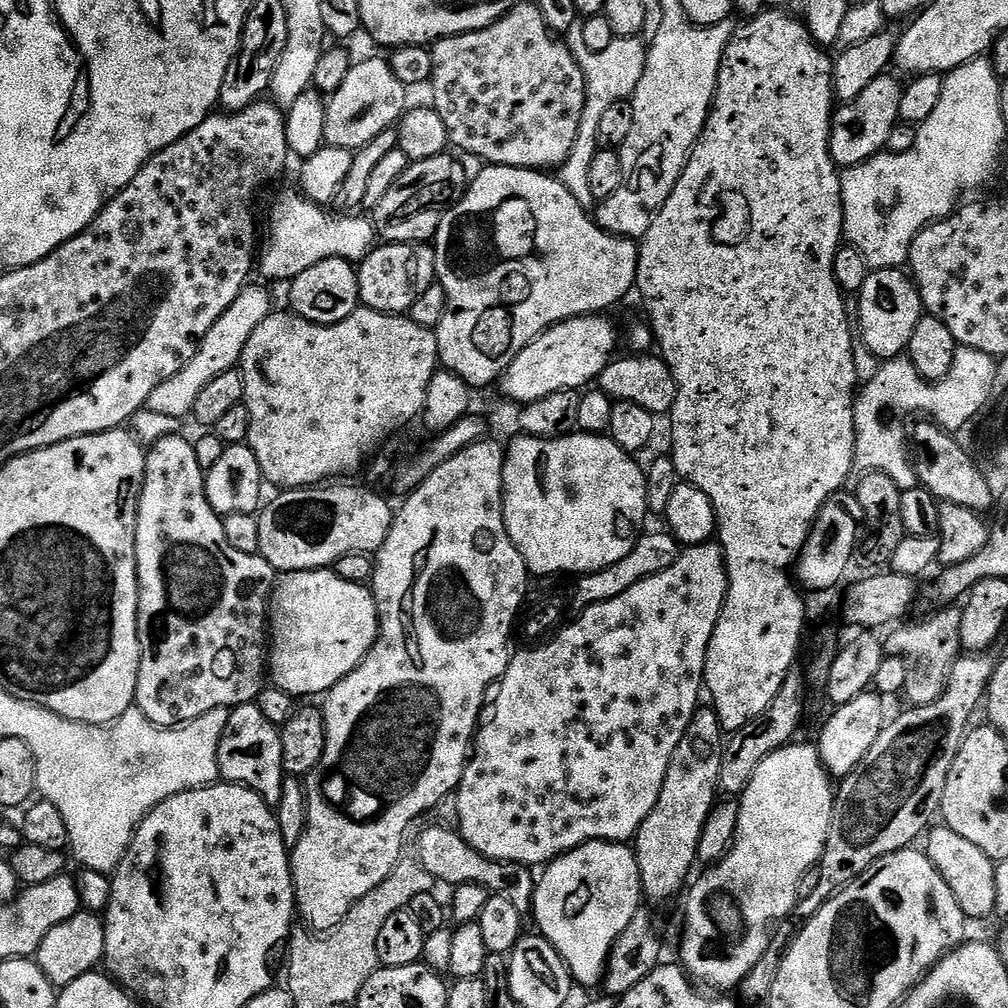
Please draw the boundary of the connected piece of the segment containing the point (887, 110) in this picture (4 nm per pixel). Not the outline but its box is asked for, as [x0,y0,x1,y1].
[828,74,903,169]

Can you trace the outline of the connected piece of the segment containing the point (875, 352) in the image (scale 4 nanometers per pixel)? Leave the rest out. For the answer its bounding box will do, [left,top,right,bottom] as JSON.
[858,268,922,361]

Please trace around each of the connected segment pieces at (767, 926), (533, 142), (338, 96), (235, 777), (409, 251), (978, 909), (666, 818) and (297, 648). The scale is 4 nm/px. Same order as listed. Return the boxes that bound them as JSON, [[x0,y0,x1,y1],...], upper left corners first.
[[678,742,834,990],[431,2,586,170],[325,59,405,150],[218,703,286,805],[358,243,436,314],[926,826,998,921],[634,707,726,904],[270,570,380,697]]

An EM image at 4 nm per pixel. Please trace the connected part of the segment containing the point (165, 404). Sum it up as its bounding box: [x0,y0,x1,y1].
[146,282,274,421]

